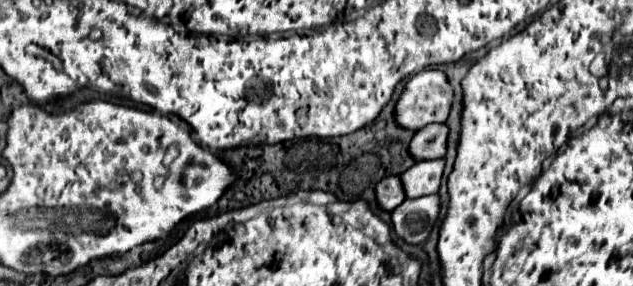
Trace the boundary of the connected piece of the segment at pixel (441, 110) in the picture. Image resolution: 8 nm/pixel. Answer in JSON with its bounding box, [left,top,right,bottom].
[395,71,451,131]

